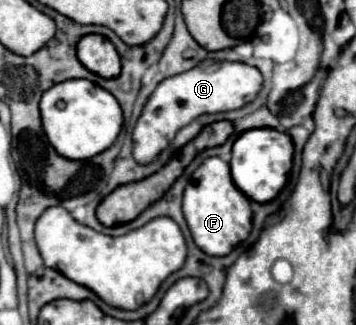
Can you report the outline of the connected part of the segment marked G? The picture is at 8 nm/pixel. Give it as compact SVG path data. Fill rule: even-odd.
M205 59L191 71L183 71L173 75L171 79L163 79L157 89L149 95L141 117L133 129L133 159L141 165L151 163L175 137L175 133L189 125L203 113L219 113L239 109L251 103L259 89L263 77L259 69L247 63L233 63L233 61L211 61Z

